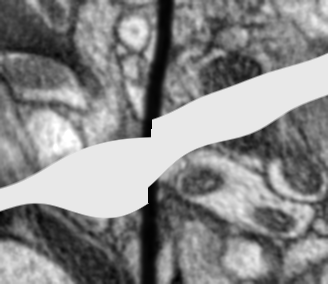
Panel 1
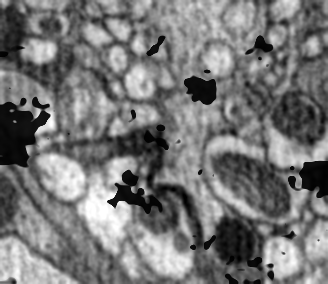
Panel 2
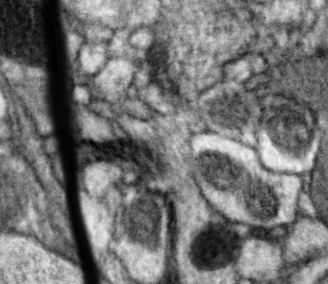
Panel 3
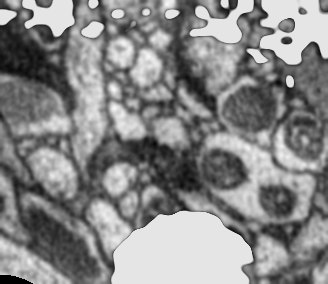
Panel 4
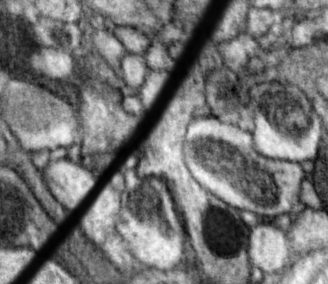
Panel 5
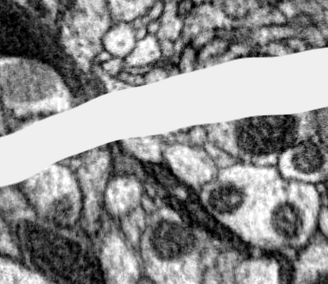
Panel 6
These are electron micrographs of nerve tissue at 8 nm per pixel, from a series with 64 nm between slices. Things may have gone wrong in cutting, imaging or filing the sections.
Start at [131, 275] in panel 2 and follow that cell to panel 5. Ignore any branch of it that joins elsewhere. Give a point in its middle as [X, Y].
[116, 253]

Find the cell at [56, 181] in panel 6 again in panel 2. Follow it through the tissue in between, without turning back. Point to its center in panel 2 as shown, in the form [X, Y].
[64, 177]

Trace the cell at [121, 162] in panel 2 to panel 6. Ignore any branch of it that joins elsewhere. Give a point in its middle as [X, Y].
[124, 192]

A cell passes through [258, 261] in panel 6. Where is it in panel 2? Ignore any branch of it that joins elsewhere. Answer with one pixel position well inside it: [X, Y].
[283, 260]

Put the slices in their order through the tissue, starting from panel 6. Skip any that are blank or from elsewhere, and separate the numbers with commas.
6, 1, 4, 3, 5, 2

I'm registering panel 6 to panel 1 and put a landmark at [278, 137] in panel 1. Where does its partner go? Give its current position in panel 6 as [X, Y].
[295, 135]

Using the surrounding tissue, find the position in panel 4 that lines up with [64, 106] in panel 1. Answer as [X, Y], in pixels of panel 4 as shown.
[56, 137]

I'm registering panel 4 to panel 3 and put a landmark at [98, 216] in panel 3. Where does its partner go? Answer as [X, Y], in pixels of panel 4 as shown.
[117, 213]

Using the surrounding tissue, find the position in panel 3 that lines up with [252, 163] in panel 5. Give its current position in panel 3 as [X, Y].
[255, 178]

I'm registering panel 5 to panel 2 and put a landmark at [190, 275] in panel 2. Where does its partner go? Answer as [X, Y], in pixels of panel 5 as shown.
[178, 265]

